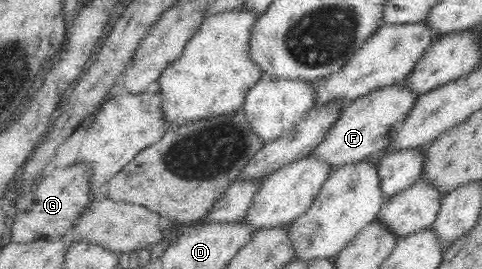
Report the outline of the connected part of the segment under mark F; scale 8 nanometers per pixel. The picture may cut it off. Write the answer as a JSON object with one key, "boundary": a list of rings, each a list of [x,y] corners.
{"boundary":[[[394,84],[380,90],[374,90],[362,98],[343,106],[332,126],[319,145],[309,151],[310,158],[328,165],[331,171],[345,165],[364,161],[372,151],[377,151],[387,142],[387,132],[412,108],[418,94],[412,94],[403,85]]]}

